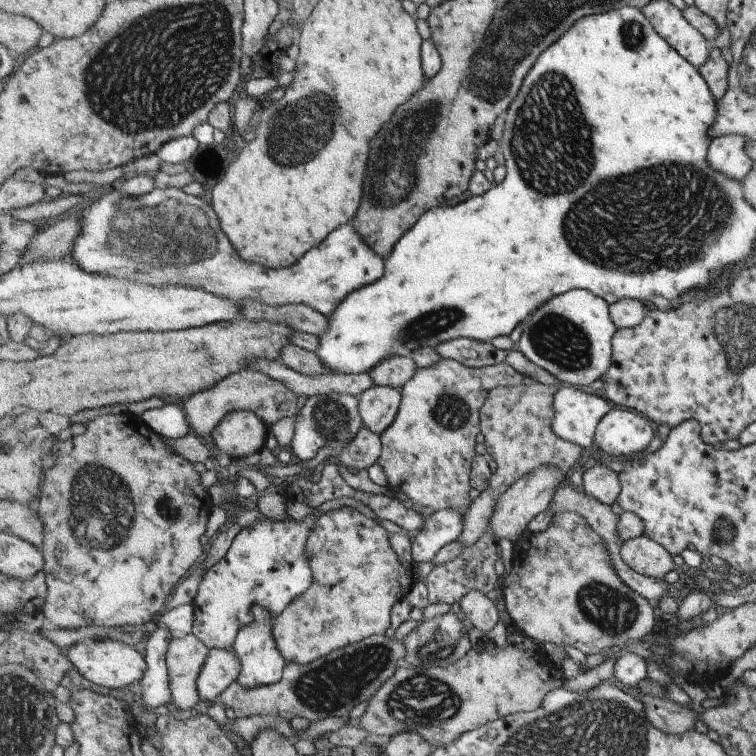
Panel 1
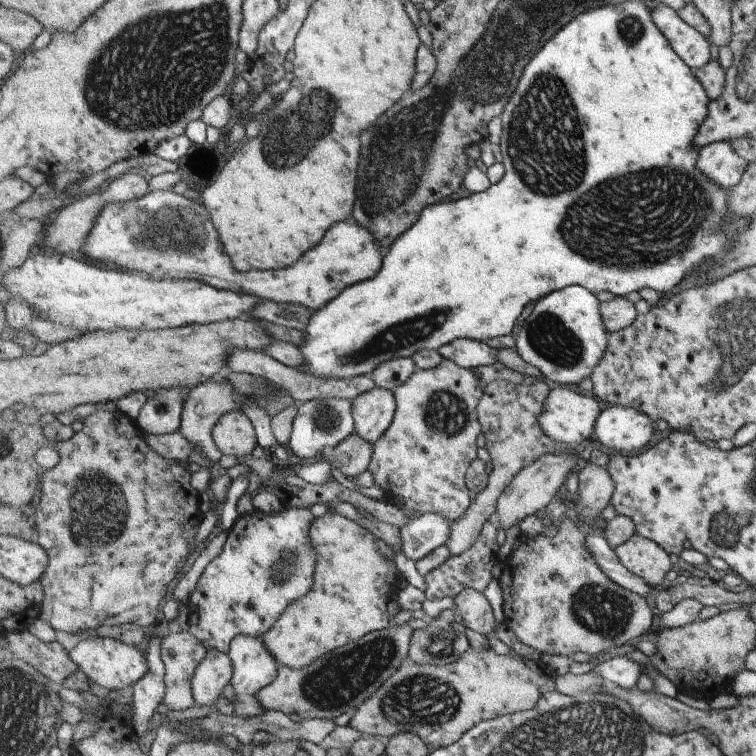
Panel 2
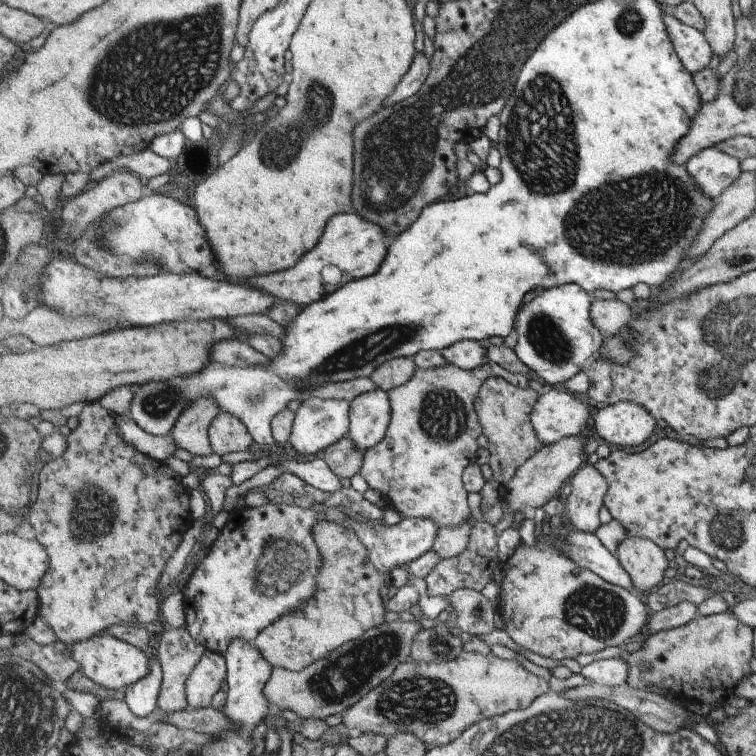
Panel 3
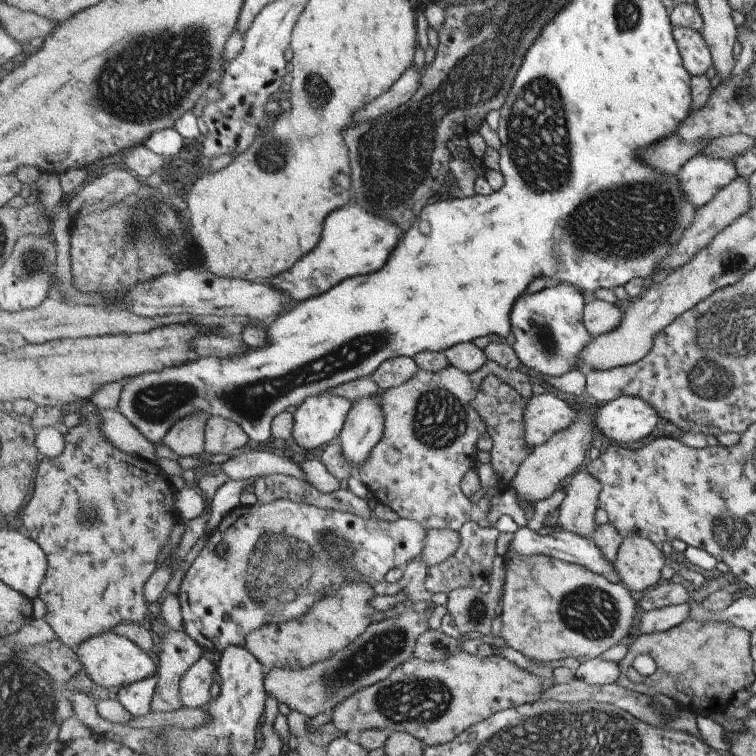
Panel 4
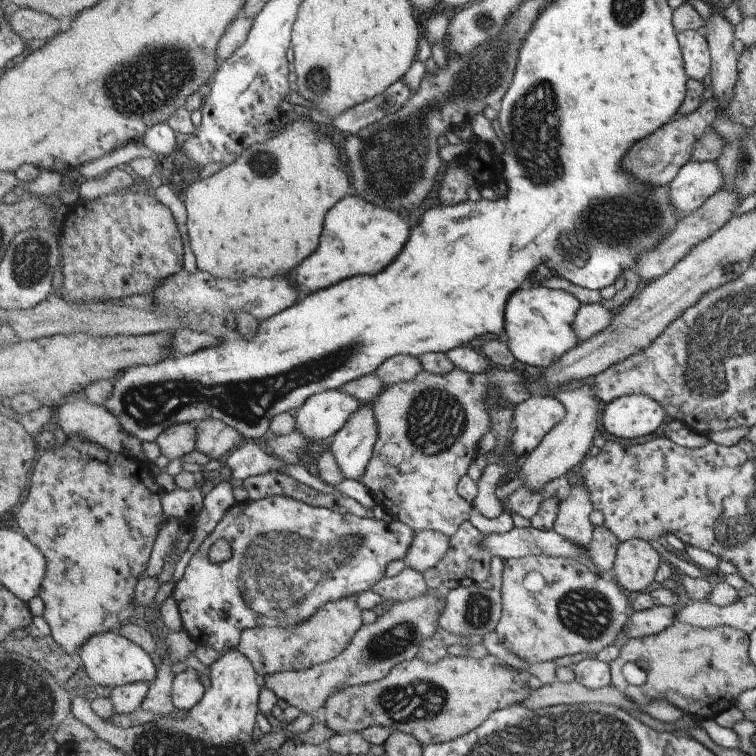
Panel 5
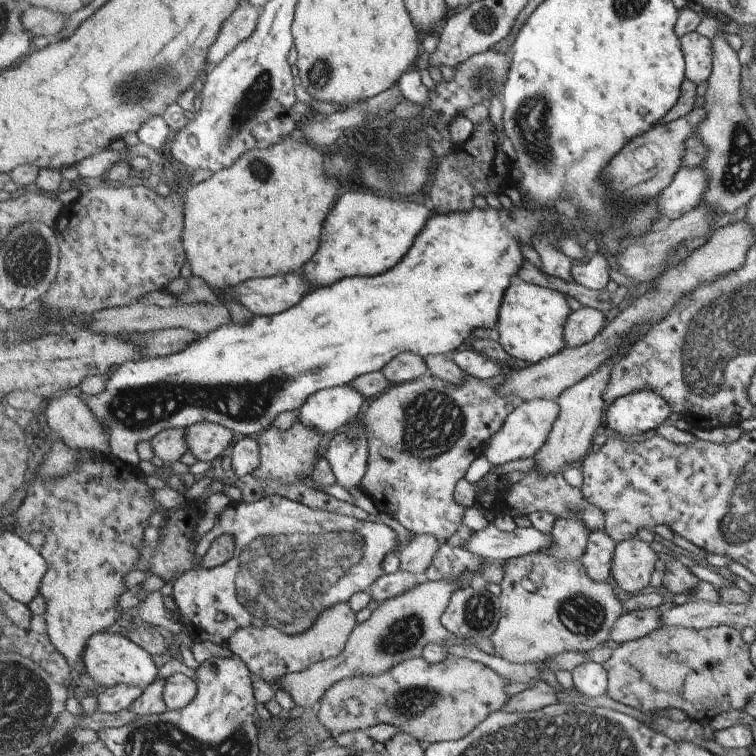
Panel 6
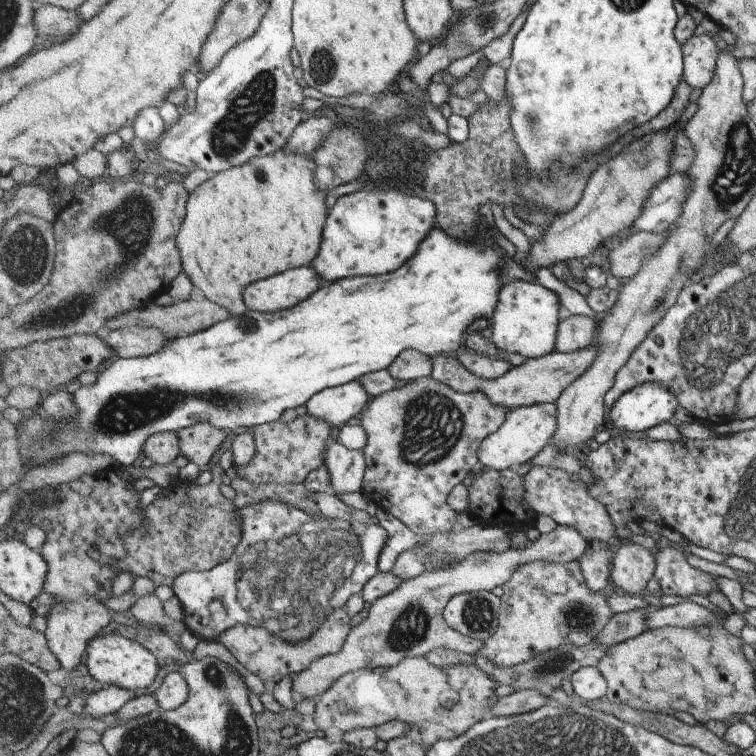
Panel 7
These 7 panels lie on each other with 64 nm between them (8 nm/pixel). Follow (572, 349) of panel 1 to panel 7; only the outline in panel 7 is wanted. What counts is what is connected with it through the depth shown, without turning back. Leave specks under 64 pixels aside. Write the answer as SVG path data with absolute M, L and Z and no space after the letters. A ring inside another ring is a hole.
M511 280L499 294L498 309L492 318L492 341L505 354L520 354L526 359L536 359L558 350L559 325L566 312L559 296L538 284Z

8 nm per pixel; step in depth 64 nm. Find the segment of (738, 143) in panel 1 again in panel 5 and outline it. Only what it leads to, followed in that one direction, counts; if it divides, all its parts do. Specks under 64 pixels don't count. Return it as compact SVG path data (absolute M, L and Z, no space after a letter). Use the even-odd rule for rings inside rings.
M689 160L671 182L671 204L686 215L719 190L721 180L723 176L714 161Z

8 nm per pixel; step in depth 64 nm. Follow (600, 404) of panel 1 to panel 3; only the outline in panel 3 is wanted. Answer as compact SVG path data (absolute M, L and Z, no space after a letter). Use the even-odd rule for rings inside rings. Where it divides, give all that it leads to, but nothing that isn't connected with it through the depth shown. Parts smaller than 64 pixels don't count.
M549 387L533 406L531 422L541 442L555 444L565 438L583 436L585 427L593 421L597 406L589 400L579 400L558 388Z

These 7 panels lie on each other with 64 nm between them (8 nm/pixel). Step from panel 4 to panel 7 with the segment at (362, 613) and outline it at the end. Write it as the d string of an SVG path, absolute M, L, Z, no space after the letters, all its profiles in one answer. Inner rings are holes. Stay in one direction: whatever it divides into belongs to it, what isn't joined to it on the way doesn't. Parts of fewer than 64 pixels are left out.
M345 606L343 609L335 610L329 614L327 620L323 622L321 628L319 628L311 638L300 642L287 642L287 640L283 640L281 635L269 633L269 630L267 630L265 626L256 627L254 624L244 625L240 623L233 625L230 629L221 633L219 642L223 644L249 672L258 676L267 689L270 689L271 686L277 684L277 682L288 674L297 674L306 671L317 658L323 658L323 656L341 652L349 633L352 631L352 626L349 626L349 622L351 622L351 614L349 614L349 610L347 606Z

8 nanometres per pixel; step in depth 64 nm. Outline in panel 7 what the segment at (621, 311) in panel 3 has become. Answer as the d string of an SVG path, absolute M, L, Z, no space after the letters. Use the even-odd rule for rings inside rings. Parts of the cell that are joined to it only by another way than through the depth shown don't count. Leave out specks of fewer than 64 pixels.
M566 314L559 325L558 352L577 352L595 343L600 322L593 317Z

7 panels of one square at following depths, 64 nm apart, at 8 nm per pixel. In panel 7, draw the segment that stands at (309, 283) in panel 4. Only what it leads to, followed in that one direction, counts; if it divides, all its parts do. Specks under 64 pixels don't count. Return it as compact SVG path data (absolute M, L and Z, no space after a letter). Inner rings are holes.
M391 188L360 190L338 198L322 234L322 249L311 266L323 282L344 278L381 276L399 270L430 236L438 220L438 206L431 199Z

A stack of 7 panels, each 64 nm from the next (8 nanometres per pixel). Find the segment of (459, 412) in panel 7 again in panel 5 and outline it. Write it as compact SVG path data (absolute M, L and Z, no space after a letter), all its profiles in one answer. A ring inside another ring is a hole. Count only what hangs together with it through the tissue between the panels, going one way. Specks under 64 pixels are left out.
M491 366L485 374L471 374L456 367L449 374L433 374L423 370L413 380L387 387L372 403L379 418L379 440L360 482L395 521L401 520L413 526L418 533L433 530L447 536L457 534L473 511L471 503L459 494L459 483L478 458L481 438L493 428L487 402L491 386L503 388L501 398L505 404L519 404L532 396L531 382L527 384L525 380L527 378L516 374L512 368L499 370Z

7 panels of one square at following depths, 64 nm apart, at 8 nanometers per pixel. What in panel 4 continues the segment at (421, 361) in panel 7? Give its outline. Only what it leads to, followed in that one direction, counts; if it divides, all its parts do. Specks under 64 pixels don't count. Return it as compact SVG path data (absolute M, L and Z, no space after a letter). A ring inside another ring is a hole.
M414 357L393 358L381 364L372 375L384 392L409 382L420 369Z

